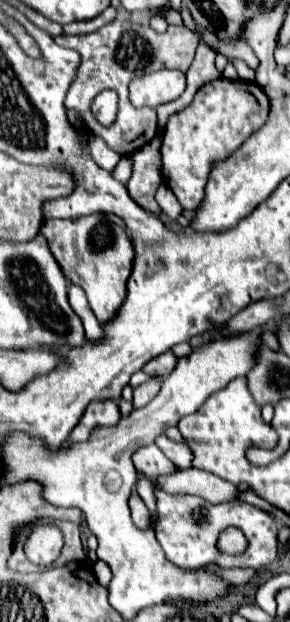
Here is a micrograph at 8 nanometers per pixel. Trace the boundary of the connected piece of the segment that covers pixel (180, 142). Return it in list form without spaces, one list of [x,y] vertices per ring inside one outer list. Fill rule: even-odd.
[[[218,78],[204,84],[190,106],[168,118],[160,148],[162,176],[184,210],[198,210],[202,206],[210,164],[224,160],[224,156],[236,150],[252,132],[260,130],[268,118],[268,108],[270,100],[254,82]]]

